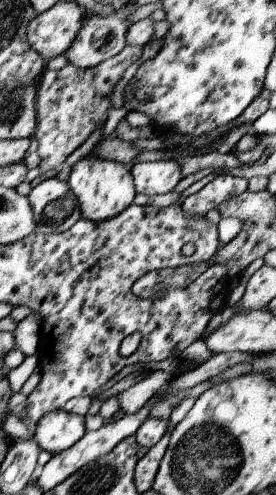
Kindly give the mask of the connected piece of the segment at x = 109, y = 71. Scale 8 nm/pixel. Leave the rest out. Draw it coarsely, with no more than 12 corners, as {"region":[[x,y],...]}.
{"region":[[143,47],[92,69],[45,69],[34,102],[40,175],[104,127]]}

